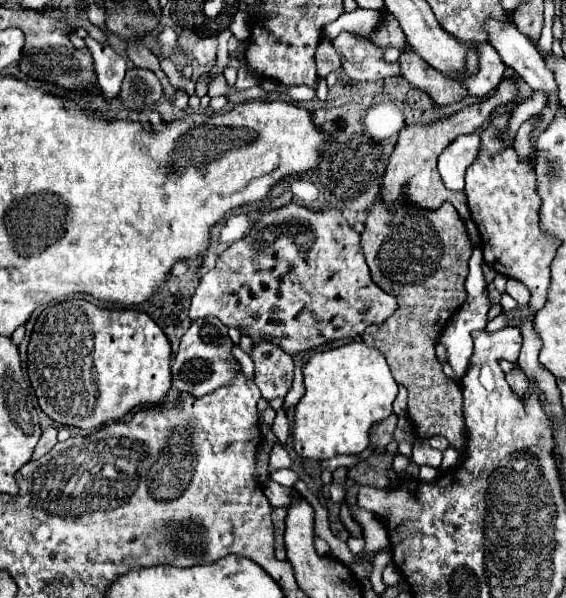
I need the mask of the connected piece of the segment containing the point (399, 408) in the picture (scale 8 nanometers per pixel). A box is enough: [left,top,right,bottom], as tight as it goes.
[393,386,407,417]

